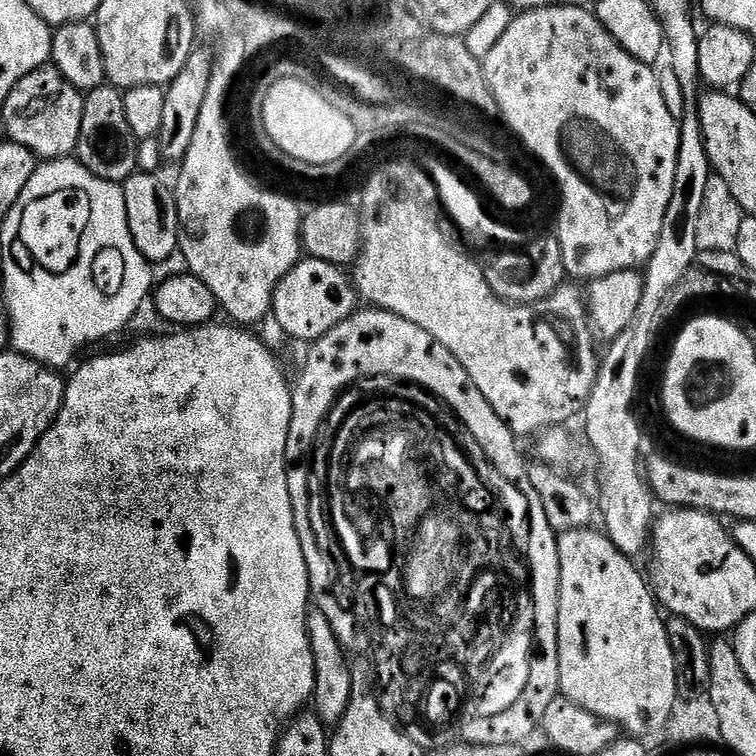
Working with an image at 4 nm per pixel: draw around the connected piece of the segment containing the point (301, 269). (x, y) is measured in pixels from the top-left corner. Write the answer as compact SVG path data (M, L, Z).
M311 258L301 259L299 264L295 264L282 278L282 282L276 285L276 293L272 299L271 315L276 316L276 324L288 336L293 336L296 340L306 340L313 342L326 335L332 327L338 326L347 316L351 315L358 308L358 293L356 285L350 279L343 267L331 264L325 260L314 260Z

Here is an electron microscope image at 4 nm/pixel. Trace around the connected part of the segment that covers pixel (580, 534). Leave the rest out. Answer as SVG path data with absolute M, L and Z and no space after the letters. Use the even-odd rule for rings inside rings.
M595 527L579 528L569 532L559 533L557 539L558 562L560 563L560 605L558 606L558 658L560 659L560 690L563 699L574 702L590 714L598 714L604 720L617 724L625 733L636 738L648 738L651 732L659 733L670 718L678 703L676 690L676 667L674 652L670 650L670 640L664 629L665 617L656 603L656 597L649 581L640 572L636 572L633 561L614 546L614 542L603 531Z

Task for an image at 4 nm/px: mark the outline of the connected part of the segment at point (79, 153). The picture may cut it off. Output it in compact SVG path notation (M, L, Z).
M115 86L91 89L82 100L80 133L74 149L75 159L98 178L123 182L135 176L138 171L137 143L138 138L130 130L130 122L126 122L124 92Z

